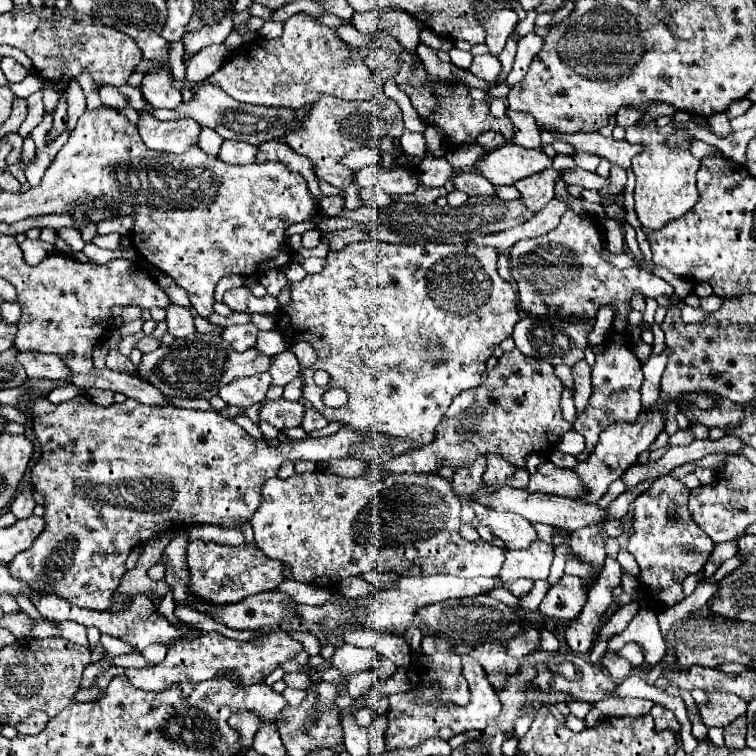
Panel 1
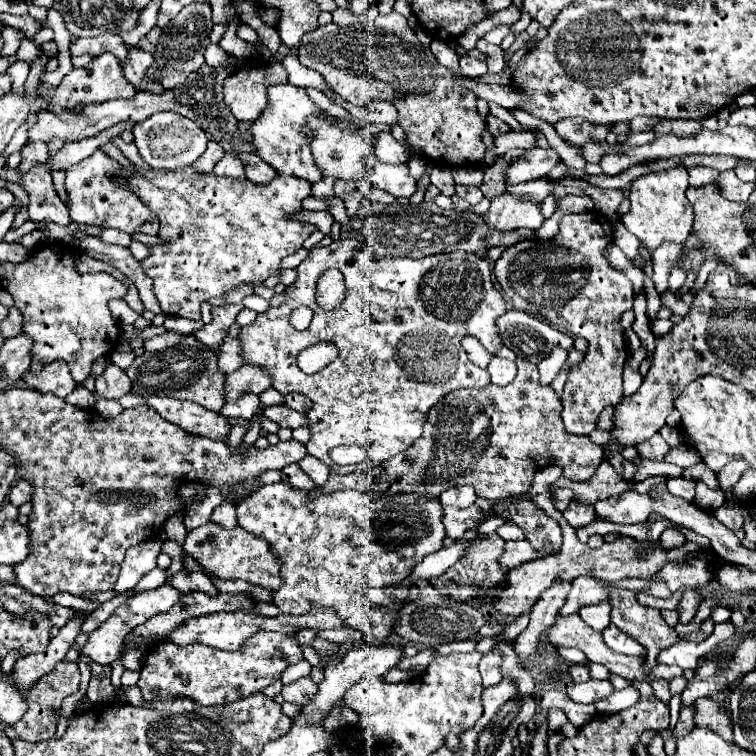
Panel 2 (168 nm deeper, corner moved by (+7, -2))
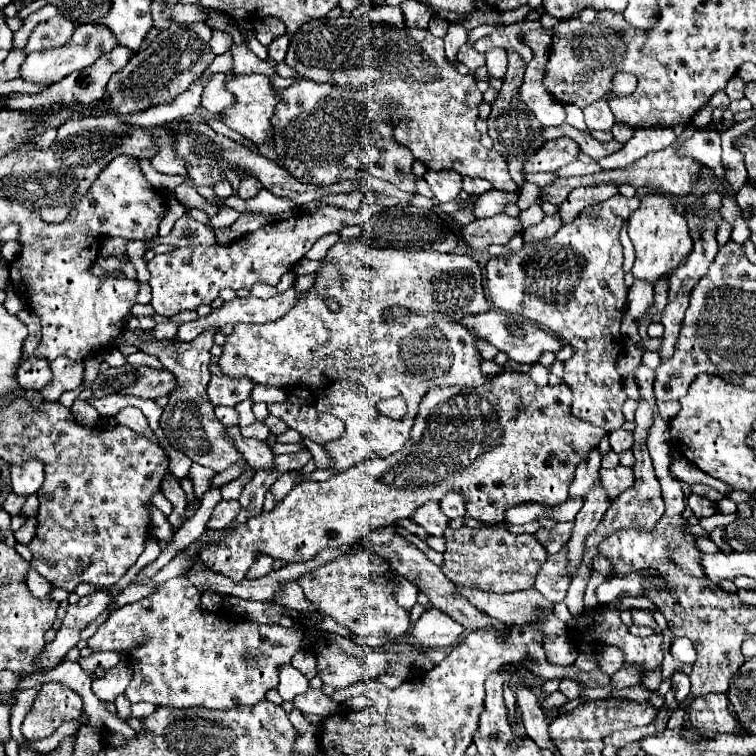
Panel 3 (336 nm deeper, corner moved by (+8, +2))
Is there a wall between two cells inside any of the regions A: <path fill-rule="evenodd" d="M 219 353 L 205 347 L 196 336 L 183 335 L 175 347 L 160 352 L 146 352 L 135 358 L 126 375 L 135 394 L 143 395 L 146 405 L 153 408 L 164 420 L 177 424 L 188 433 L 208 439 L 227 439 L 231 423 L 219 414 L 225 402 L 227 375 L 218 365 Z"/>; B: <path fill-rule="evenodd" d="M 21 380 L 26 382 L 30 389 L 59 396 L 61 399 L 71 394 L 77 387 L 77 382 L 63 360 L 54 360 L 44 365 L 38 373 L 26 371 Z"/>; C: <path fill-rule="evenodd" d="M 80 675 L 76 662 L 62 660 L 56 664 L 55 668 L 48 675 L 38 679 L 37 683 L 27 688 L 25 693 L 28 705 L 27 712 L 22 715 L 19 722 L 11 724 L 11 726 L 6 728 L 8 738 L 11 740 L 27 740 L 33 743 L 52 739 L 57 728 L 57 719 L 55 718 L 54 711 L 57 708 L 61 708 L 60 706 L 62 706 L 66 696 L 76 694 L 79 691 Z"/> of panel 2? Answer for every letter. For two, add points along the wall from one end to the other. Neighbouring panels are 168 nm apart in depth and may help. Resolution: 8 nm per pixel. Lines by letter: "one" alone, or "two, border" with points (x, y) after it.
A: two, border (143, 395), (156, 394), (187, 399), (218, 413)
B: one
C: one

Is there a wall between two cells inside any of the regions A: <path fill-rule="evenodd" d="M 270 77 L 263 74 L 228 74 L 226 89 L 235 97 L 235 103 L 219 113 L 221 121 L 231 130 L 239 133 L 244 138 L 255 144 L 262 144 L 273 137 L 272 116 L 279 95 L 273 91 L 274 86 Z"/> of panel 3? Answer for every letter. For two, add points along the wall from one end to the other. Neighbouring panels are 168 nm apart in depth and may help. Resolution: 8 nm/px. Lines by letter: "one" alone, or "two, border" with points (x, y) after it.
A: one

